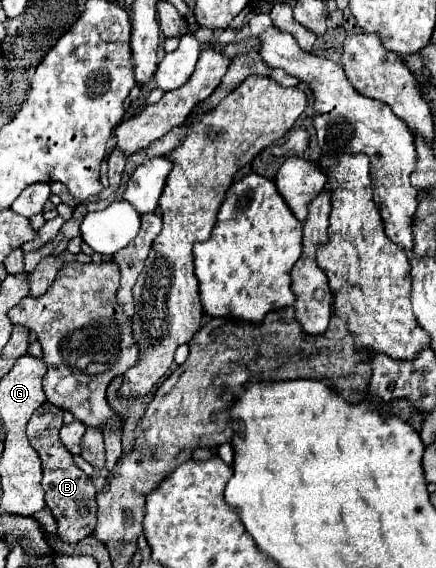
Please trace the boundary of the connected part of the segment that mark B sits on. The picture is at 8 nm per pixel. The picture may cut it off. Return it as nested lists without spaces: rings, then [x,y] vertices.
[[[45,402],[41,404],[29,424],[27,424],[27,436],[31,446],[37,450],[39,458],[43,460],[43,490],[45,490],[45,504],[51,510],[53,518],[57,520],[57,536],[65,542],[77,542],[95,530],[97,520],[97,504],[95,504],[95,486],[93,480],[73,462],[73,454],[61,444],[59,430],[63,426],[61,408]]]

